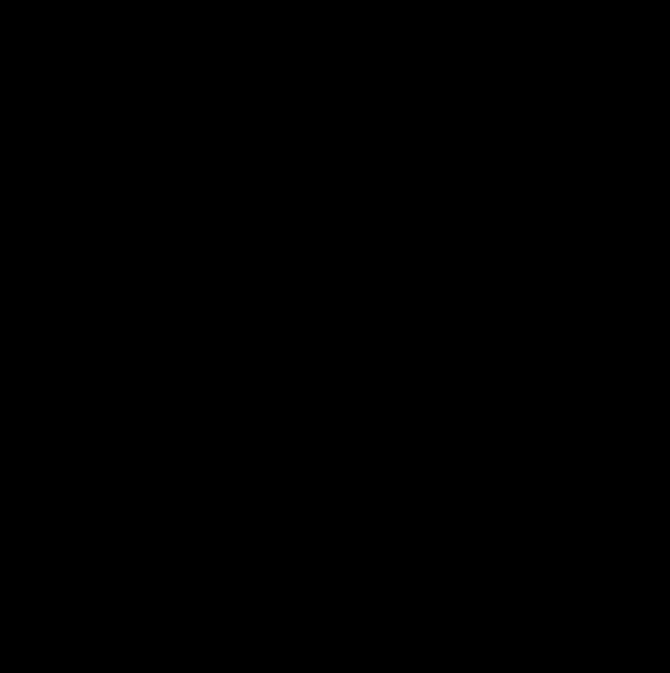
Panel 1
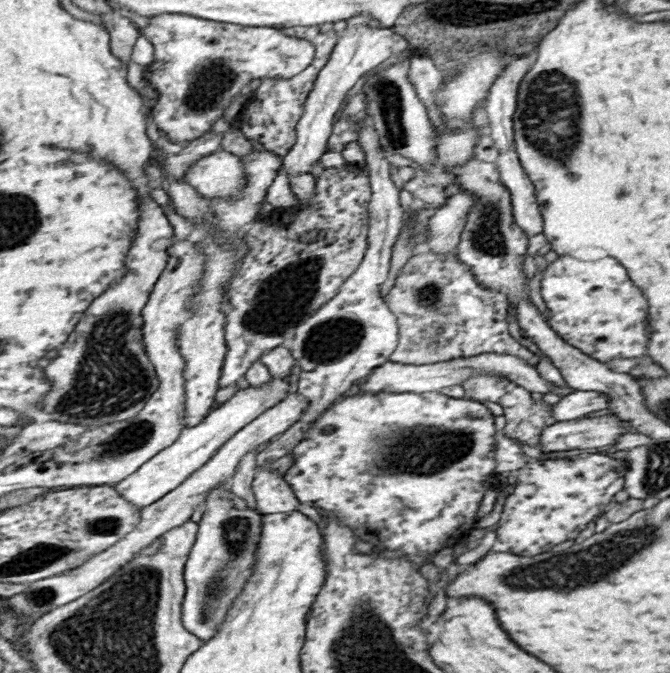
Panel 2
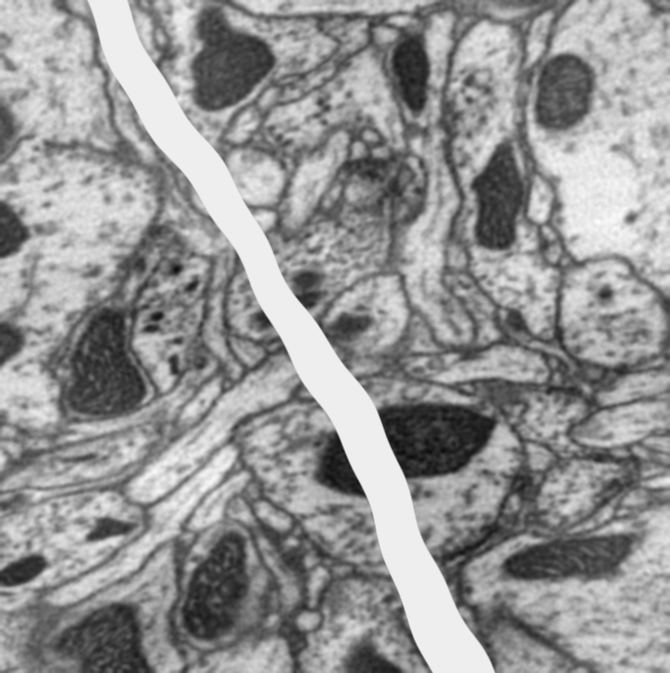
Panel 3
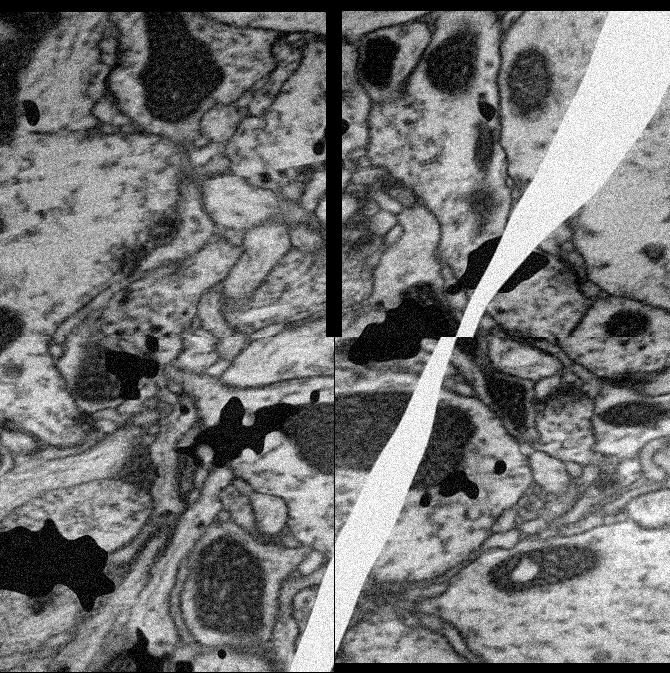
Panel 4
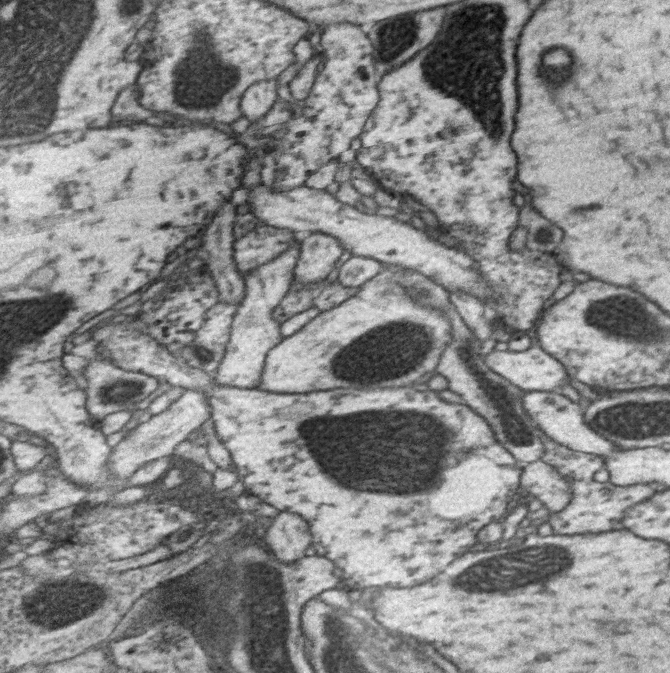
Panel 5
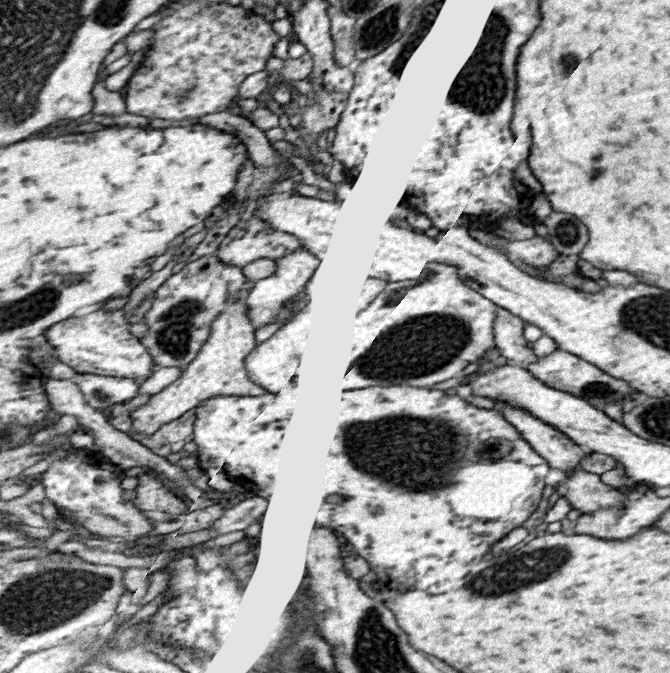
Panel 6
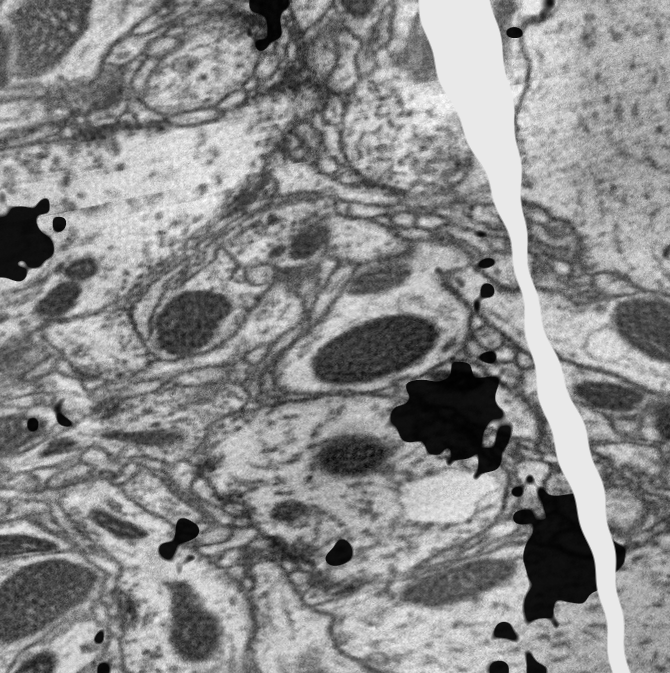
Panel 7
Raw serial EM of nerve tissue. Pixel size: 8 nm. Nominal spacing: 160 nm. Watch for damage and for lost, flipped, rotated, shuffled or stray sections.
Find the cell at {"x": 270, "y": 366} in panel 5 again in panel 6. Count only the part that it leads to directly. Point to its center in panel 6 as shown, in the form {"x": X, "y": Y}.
{"x": 424, "y": 328}

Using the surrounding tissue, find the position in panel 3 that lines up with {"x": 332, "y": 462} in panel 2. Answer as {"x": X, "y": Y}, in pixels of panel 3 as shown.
{"x": 314, "y": 471}

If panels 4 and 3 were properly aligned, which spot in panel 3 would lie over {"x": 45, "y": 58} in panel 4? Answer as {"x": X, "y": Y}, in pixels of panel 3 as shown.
{"x": 59, "y": 63}

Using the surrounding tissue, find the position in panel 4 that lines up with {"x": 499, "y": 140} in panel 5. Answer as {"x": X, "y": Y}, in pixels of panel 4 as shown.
{"x": 488, "y": 141}

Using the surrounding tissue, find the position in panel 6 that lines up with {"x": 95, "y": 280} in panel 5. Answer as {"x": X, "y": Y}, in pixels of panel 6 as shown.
{"x": 68, "y": 282}

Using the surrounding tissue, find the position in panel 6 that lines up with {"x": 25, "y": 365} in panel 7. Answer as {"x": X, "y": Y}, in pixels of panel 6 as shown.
{"x": 14, "y": 363}

